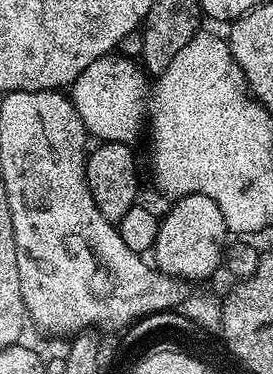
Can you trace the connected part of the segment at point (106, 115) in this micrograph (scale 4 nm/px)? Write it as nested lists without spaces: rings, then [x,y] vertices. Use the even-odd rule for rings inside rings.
[[[111,53],[92,61],[92,65],[88,65],[88,69],[84,69],[84,73],[74,79],[68,94],[80,121],[93,138],[95,135],[95,140],[130,145],[142,123],[142,86],[147,76],[135,60],[134,64],[132,60],[118,54]]]

